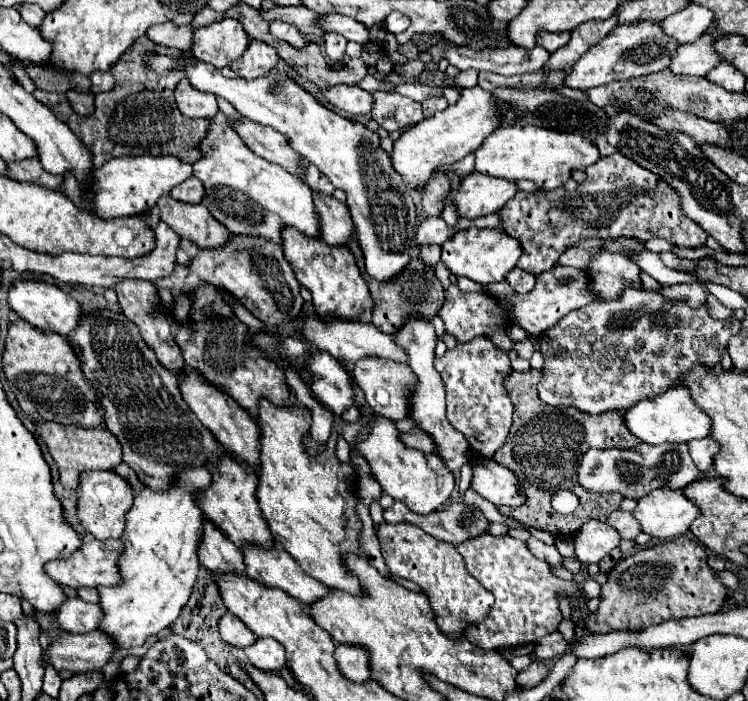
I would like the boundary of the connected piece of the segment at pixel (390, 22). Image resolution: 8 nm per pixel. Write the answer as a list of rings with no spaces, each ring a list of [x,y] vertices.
[[[392,12],[392,14],[388,14],[386,20],[384,20],[384,28],[386,28],[388,32],[392,32],[392,34],[404,32],[408,26],[410,26],[408,18],[406,18],[404,14],[400,14],[400,12]]]

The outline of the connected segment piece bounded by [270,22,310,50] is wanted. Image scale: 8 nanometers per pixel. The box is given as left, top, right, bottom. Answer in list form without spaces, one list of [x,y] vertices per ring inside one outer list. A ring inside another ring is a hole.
[[[272,22],[270,32],[272,32],[276,38],[288,42],[290,46],[294,46],[294,48],[298,48],[298,50],[304,50],[304,48],[310,44],[310,40],[308,40],[306,36],[302,36],[300,30],[296,30],[296,26],[286,24],[286,22]]]

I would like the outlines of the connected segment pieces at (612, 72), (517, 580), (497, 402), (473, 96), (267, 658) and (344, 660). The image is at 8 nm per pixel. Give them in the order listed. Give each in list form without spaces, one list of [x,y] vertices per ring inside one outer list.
[[[654,22],[616,26],[616,30],[612,30],[612,34],[604,38],[604,42],[592,46],[592,50],[588,50],[588,54],[584,54],[584,58],[580,58],[580,62],[576,62],[576,66],[566,72],[564,86],[588,90],[600,84],[610,84],[614,80],[630,80],[660,72],[668,66],[672,54],[676,54],[676,48],[676,42],[672,42],[672,38],[668,38]]]
[[[482,534],[480,538],[468,538],[466,542],[458,544],[456,550],[464,556],[468,574],[478,578],[484,588],[488,588],[496,598],[488,618],[464,632],[468,642],[480,646],[482,650],[536,644],[542,636],[556,632],[558,624],[562,622],[556,592],[562,590],[566,596],[580,596],[580,588],[576,586],[576,582],[566,582],[552,576],[548,562],[532,556],[522,540]]]
[[[474,338],[472,342],[456,344],[434,362],[446,390],[446,418],[464,434],[474,456],[490,458],[506,440],[512,426],[514,406],[504,388],[504,378],[510,374],[510,358],[492,346],[490,338]]]
[[[478,86],[464,88],[454,106],[448,106],[446,110],[424,118],[422,122],[408,128],[398,140],[394,140],[394,148],[390,154],[392,166],[398,174],[402,174],[408,188],[418,190],[432,178],[432,172],[436,168],[450,166],[462,160],[468,152],[474,152],[482,144],[482,140],[500,126],[500,114],[502,112],[496,108],[490,92]]]
[[[258,638],[252,646],[244,648],[244,654],[248,662],[260,670],[270,670],[278,672],[280,668],[286,666],[286,652],[280,642],[274,638]]]
[[[336,646],[334,658],[342,670],[342,674],[352,682],[366,682],[370,678],[368,668],[368,652],[358,646]]]

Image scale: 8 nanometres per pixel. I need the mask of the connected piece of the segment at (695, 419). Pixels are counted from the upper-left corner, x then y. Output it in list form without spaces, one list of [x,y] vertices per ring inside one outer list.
[[[682,386],[668,388],[652,400],[638,402],[630,410],[624,412],[626,428],[646,444],[662,444],[662,442],[690,442],[694,438],[706,438],[710,432],[710,418],[692,402],[690,392]]]

